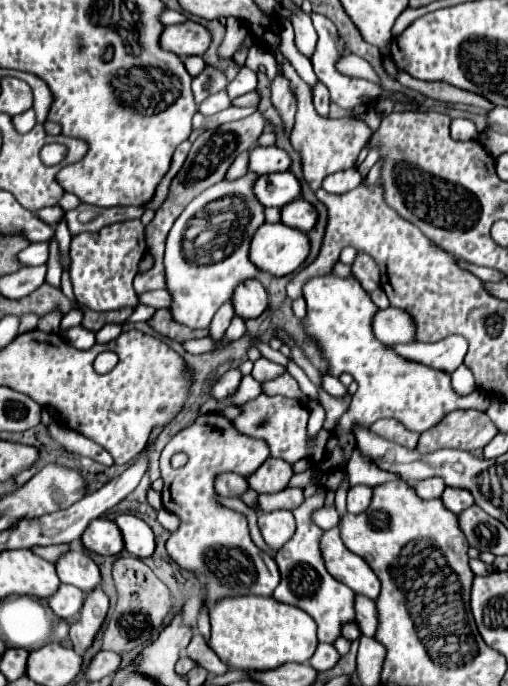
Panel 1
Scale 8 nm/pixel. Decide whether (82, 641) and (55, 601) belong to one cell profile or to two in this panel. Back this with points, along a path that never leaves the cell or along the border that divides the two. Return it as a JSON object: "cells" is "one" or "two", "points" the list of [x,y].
{"cells":"two","points":[[71,623],[76,621],[76,619],[78,619],[79,617],[80,607],[83,603],[84,593]]}

